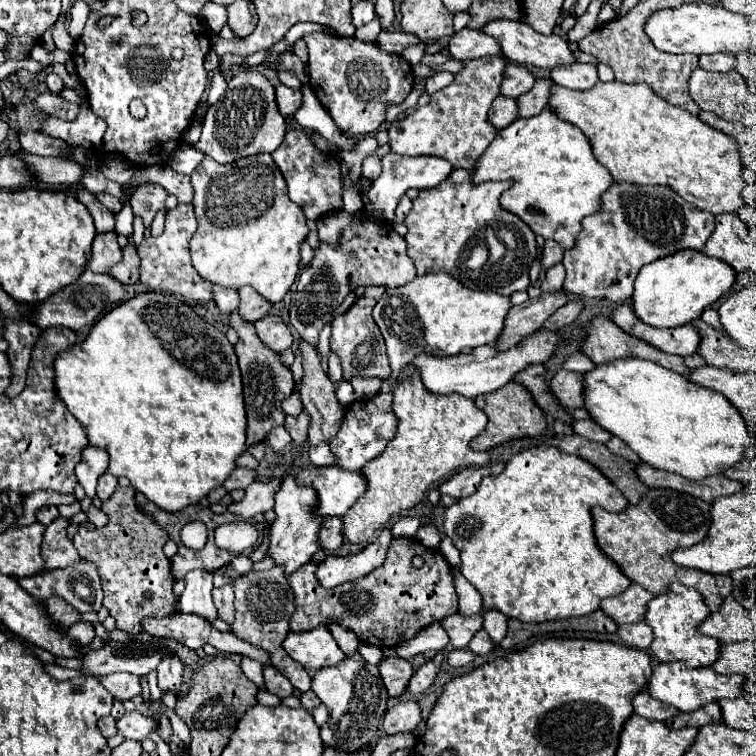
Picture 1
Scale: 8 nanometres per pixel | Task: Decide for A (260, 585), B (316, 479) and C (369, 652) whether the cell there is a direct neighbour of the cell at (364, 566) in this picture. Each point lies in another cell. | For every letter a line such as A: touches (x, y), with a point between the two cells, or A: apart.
A: apart
B: apart
C: apart

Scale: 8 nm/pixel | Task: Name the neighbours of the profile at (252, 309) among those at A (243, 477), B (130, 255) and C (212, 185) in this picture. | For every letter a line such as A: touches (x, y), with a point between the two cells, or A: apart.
A: apart
B: apart
C: touches (258, 292)

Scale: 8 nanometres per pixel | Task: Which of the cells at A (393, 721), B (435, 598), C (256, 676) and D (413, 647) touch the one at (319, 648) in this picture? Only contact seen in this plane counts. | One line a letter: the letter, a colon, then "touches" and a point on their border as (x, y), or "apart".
A: apart
B: touches (307, 630)
C: apart
D: apart

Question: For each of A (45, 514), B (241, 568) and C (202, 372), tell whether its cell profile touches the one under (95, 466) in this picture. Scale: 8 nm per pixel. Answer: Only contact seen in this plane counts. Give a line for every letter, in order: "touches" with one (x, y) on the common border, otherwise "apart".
A: apart
B: apart
C: touches (104, 450)

